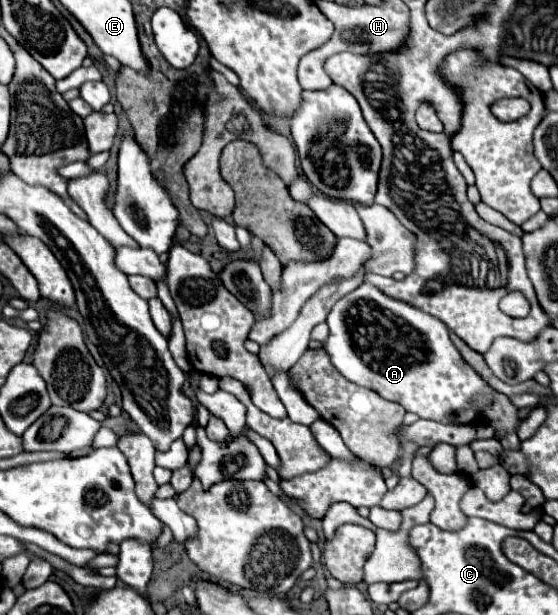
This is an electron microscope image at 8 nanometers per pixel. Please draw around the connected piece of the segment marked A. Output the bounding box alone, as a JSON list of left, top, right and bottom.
[323,283,523,435]

